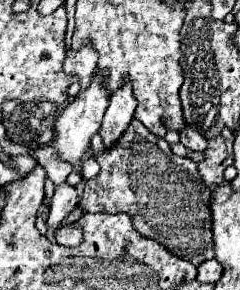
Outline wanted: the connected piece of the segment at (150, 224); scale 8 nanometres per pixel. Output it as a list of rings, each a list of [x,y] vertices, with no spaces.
[[[132,120],[120,142],[112,146],[112,150],[104,150],[96,162],[100,164],[100,174],[94,180],[86,182],[82,200],[78,208],[84,212],[126,212],[132,218],[134,228],[144,236],[158,244],[162,244],[166,250],[170,250],[174,256],[192,262],[194,266],[200,266],[206,260],[214,258],[214,240],[212,240],[212,188],[202,184],[198,164],[190,158],[176,156],[170,148],[170,144],[164,138],[156,138],[152,132],[148,132],[140,122]]]

